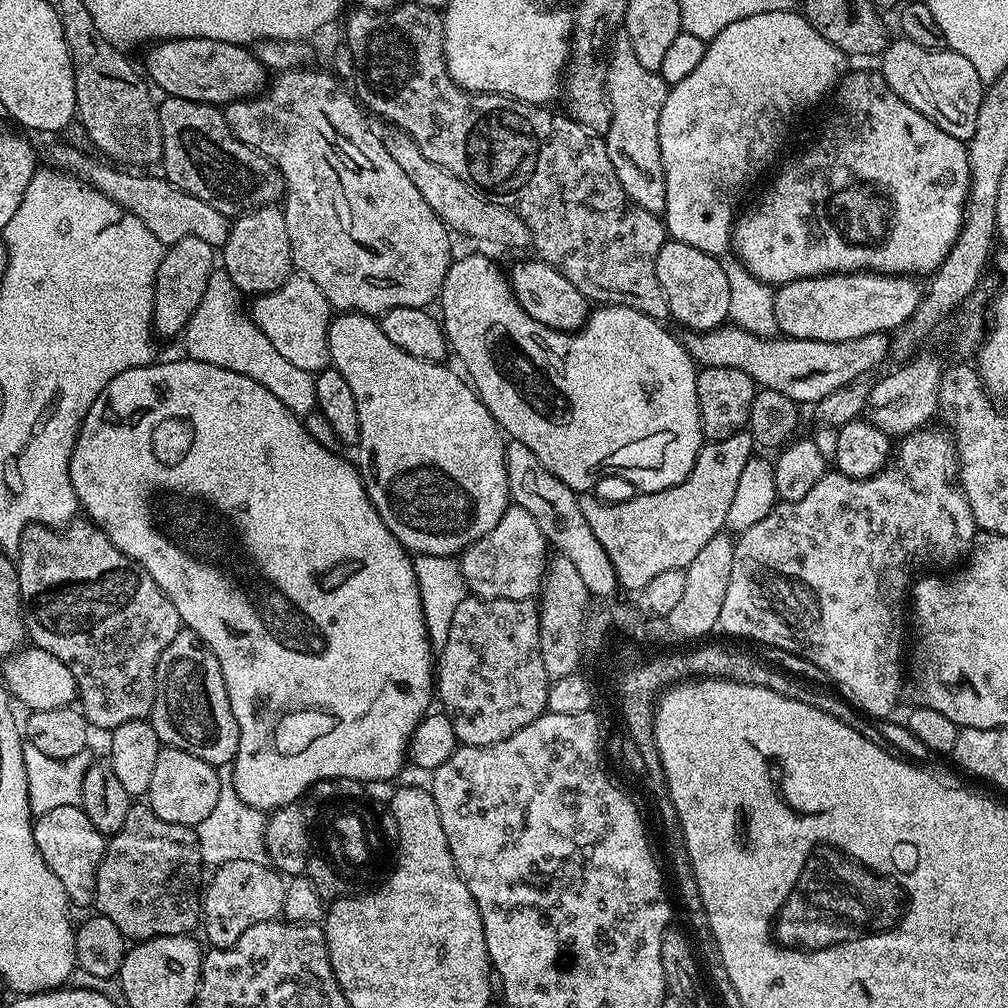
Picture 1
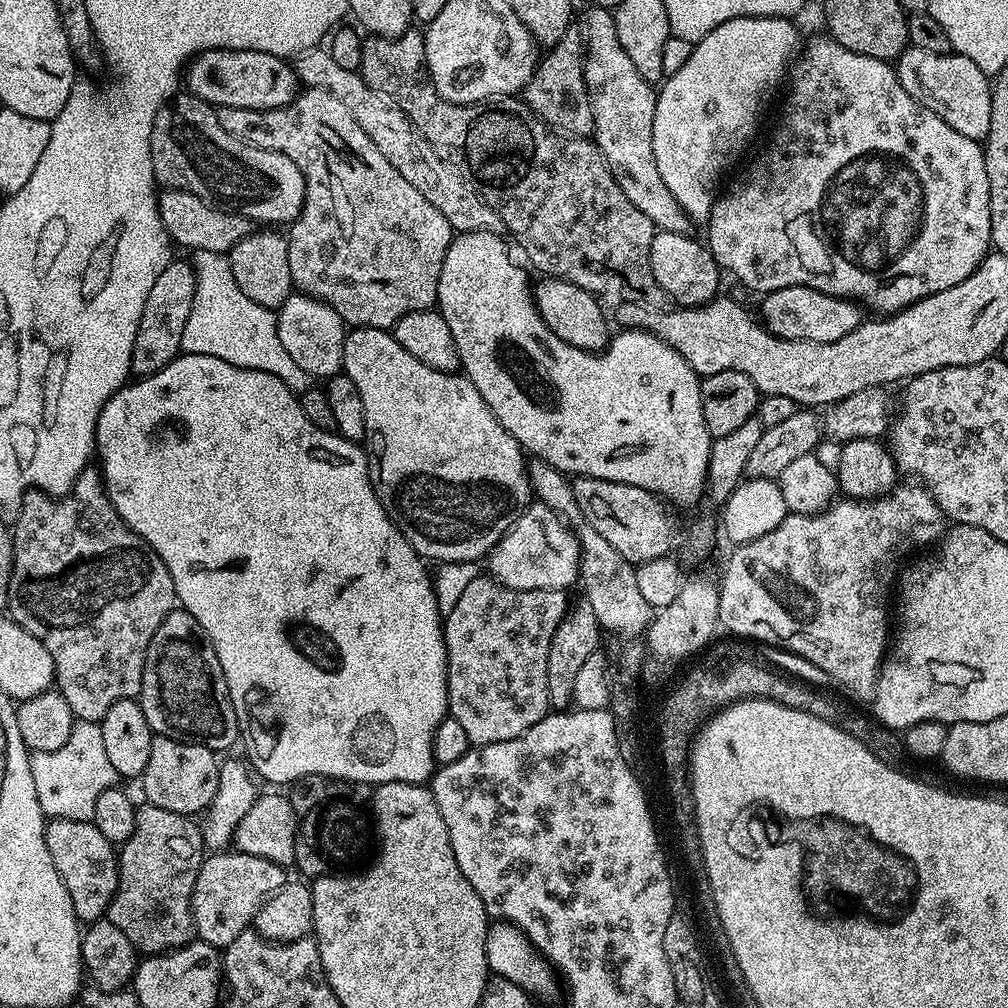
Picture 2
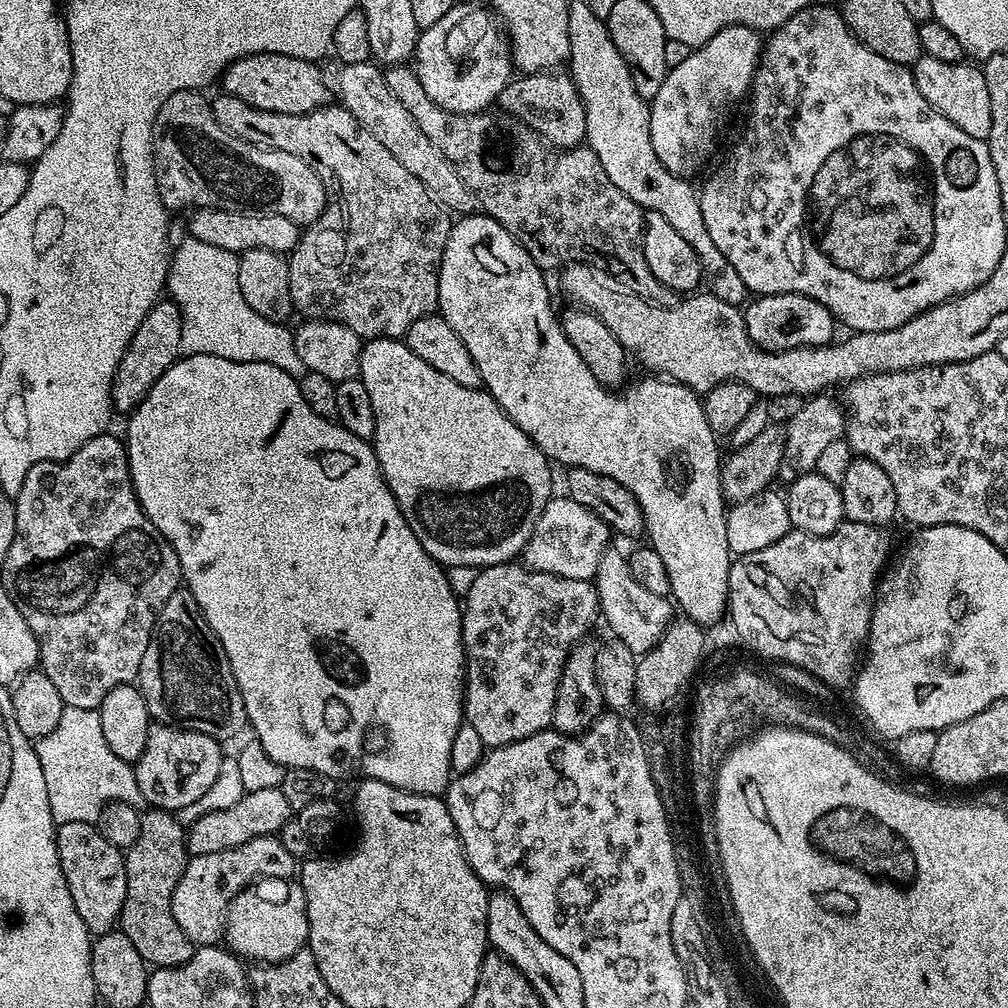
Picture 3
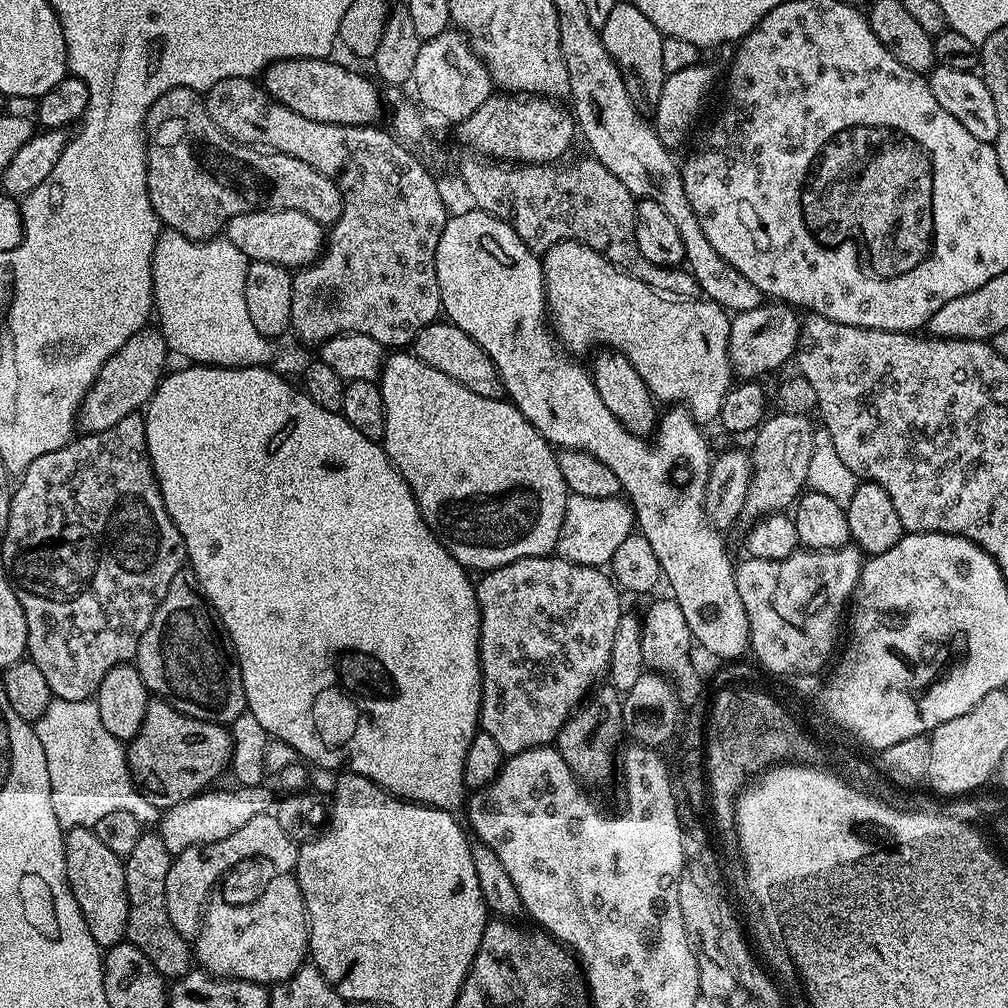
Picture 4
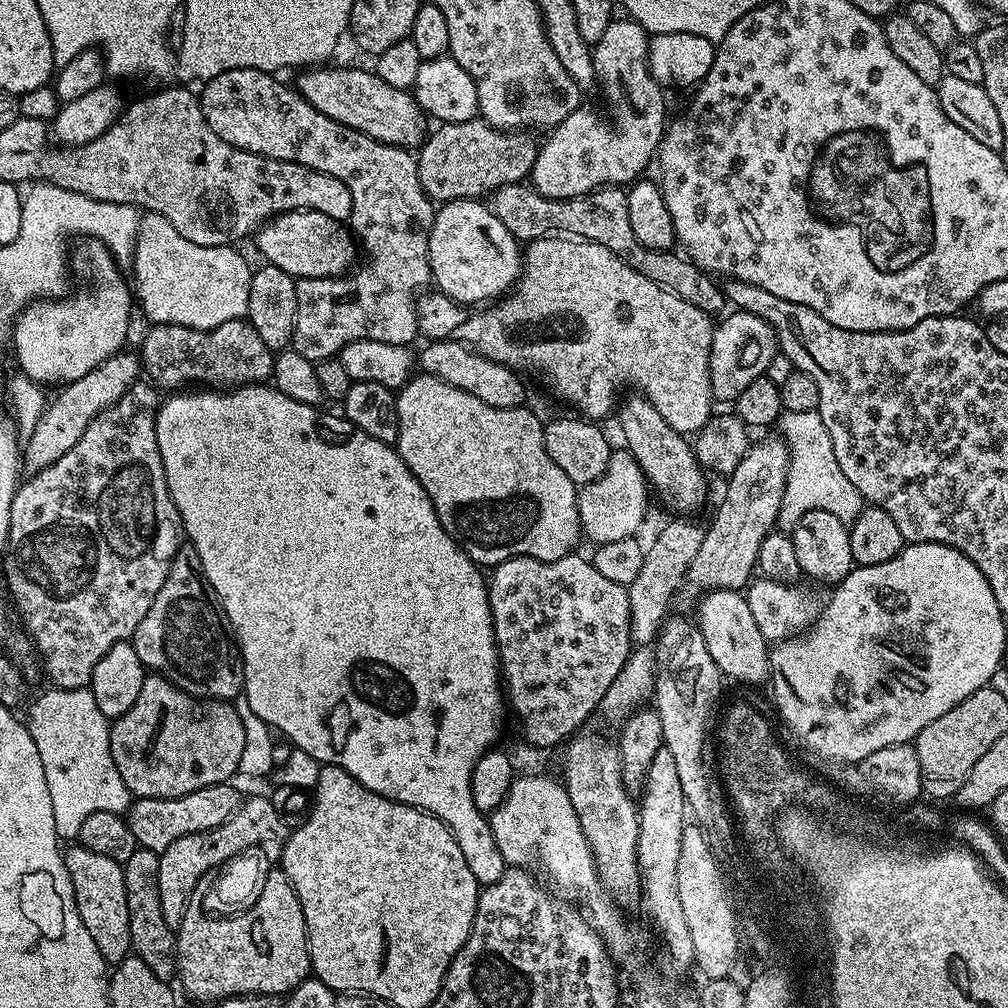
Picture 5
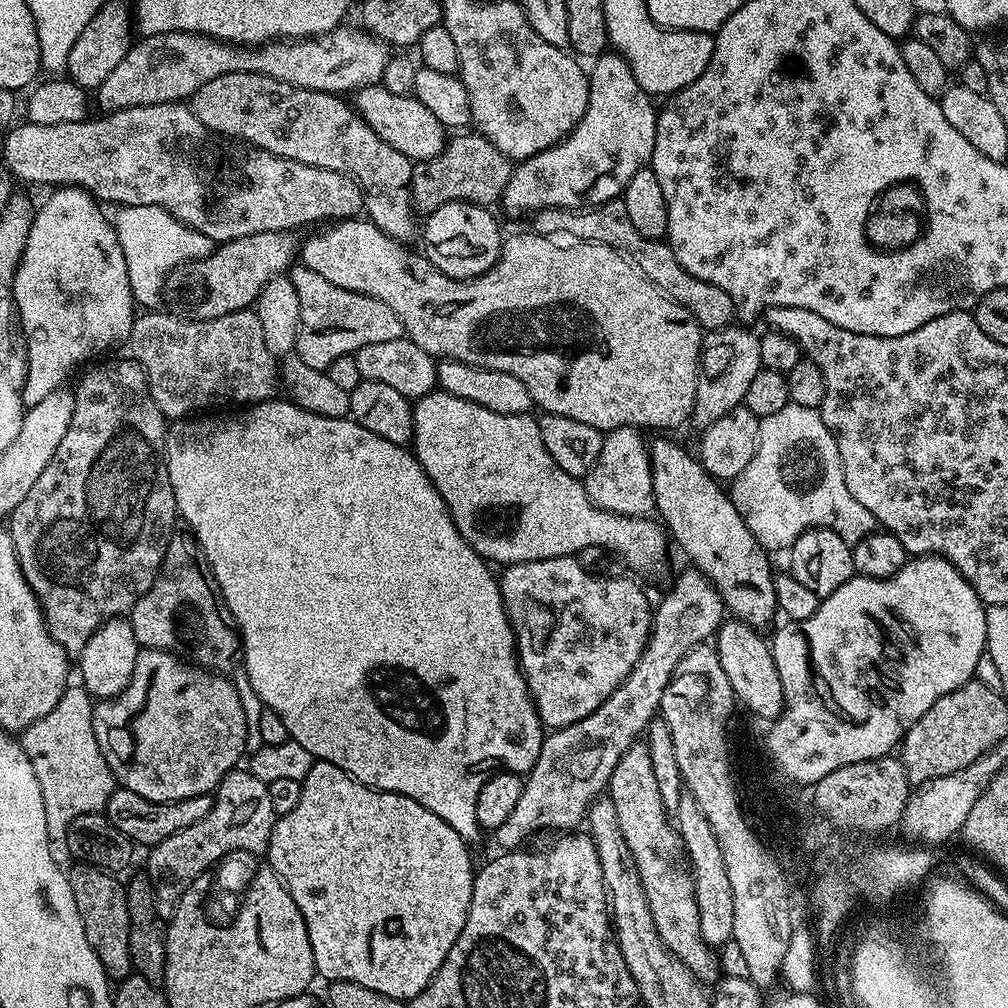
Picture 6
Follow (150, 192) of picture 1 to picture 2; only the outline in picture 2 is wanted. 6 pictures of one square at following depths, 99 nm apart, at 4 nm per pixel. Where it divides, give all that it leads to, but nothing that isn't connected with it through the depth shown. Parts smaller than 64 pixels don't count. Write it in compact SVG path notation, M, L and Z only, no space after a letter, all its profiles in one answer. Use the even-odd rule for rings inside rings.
M177 188L161 191L158 196L158 210L162 218L162 226L166 226L169 241L173 245L181 244L184 248L192 248L193 253L222 252L229 253L234 245L242 242L254 231L253 221L241 212L230 212L206 200L200 200L194 194L183 192Z

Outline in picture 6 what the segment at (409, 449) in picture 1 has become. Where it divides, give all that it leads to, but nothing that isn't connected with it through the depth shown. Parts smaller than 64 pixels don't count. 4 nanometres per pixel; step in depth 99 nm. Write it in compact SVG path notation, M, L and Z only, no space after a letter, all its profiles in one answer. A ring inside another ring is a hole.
M437 390L415 401L412 417L414 418L414 434L410 448L416 453L416 461L420 463L422 470L426 470L426 474L430 478L430 482L434 482L438 494L442 494L442 502L446 502L450 518L454 522L454 526L458 526L458 534L462 534L462 538L466 538L466 542L470 542L470 546L485 560L489 562L497 560L500 566L507 566L542 558L576 556L586 546L602 546L607 552L615 553L619 559L621 556L636 572L656 572L667 562L670 540L665 529L655 519L652 521L652 518L623 516L598 507L589 498L583 483L577 477L566 474L566 470L562 470L562 466L558 466L558 462L554 462L554 458L550 458L550 450L546 450L546 442L542 442L540 421L535 415L494 414L494 410L486 410L486 406L478 406L478 402L466 402L466 398L454 398L454 394Z

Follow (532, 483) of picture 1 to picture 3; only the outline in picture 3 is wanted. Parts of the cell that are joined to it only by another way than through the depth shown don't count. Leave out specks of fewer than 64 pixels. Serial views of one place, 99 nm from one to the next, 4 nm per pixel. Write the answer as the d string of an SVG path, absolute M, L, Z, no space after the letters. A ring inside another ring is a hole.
M615 550L604 553L594 583L600 603L600 616L603 623L604 620L608 623L608 628L612 631L609 633L626 646L630 646L630 650L638 658L650 651L674 619L673 601L668 596L659 596L646 590L646 586L642 586L642 582L634 578L628 565L628 556Z

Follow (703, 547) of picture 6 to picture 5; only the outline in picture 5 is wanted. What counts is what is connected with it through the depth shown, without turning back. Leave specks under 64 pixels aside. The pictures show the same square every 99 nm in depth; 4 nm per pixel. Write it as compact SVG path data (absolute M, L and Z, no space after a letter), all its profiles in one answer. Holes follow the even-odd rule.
M628 394L619 401L620 432L624 435L623 447L636 459L644 472L651 491L656 492L673 508L676 514L696 514L704 504L704 495L708 492L708 480L705 469L701 467L693 452L693 445L688 444L685 437L654 406L647 398L639 394Z

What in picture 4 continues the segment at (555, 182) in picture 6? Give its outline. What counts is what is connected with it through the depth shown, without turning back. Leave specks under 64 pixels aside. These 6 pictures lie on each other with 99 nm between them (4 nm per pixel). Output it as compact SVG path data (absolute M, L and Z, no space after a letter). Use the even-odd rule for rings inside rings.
M618 2L614 10L599 28L600 40L606 46L610 58L618 66L622 74L622 82L626 82L626 90L630 94L632 104L641 114L648 114L655 109L658 98L662 98L662 86L666 75L662 60L662 46L665 39L658 26L638 10L630 2Z

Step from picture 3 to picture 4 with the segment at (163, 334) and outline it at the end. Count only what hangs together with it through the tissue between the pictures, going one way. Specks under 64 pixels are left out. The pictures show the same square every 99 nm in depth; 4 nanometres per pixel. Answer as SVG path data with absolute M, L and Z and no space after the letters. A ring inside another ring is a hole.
M152 326L138 330L138 334L134 334L134 338L130 338L126 346L122 346L122 350L115 352L102 366L98 378L80 404L79 427L84 428L85 433L101 432L110 430L110 426L118 426L122 418L137 415L164 379L164 363L168 356L170 357L168 341L161 332Z

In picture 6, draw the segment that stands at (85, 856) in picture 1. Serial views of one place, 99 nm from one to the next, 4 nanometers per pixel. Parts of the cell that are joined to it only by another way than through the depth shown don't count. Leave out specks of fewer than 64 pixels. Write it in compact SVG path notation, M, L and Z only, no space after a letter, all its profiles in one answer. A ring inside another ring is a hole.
M73 863L67 869L68 881L74 890L74 902L78 902L78 914L82 914L82 922L86 926L86 938L90 938L90 946L94 946L94 954L98 954L98 962L106 970L109 981L119 982L133 975L130 958L130 914L126 914L125 885L119 884L117 877L89 864Z

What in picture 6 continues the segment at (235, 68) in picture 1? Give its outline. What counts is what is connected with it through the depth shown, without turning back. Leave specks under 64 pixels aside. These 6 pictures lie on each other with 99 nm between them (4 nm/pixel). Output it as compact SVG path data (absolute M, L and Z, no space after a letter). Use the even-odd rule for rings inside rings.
M367 84L365 88L358 88L354 93L354 107L357 114L365 120L398 154L406 154L406 158L413 162L429 160L439 155L446 143L446 129L422 102L418 102L413 95L403 96L402 94L390 94L380 84ZM356 99L356 100L355 100ZM445 135L445 136L444 136Z

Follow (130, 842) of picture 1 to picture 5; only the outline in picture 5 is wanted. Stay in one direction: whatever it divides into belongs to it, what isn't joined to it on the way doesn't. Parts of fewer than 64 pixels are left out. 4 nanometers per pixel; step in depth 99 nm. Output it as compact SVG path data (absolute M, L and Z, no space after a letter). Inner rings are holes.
M137 847L134 854L124 866L124 885L126 886L126 910L130 910L130 938L132 952L158 978L171 981L176 971L176 932L166 926L166 918L162 918L162 898L158 898L158 862L159 855L142 847Z

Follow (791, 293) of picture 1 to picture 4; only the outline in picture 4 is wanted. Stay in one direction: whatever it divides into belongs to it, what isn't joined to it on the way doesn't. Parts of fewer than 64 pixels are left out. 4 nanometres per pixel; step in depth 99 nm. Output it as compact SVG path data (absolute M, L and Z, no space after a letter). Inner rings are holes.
M765 302L754 310L737 312L731 317L730 338L728 339L728 361L732 363L732 371L740 378L764 378L767 372L780 368L796 355L796 343L800 337L802 316L791 304Z

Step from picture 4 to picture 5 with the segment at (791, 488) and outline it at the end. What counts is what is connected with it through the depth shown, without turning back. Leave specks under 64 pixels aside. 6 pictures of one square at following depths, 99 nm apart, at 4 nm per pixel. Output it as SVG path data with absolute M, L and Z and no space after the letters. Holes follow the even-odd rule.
M774 436L751 445L740 464L729 475L728 486L716 516L711 526L705 529L702 545L687 567L681 584L682 600L694 602L706 591L739 591L748 586L757 567L761 540L775 529L779 521L787 473L788 448L783 439Z

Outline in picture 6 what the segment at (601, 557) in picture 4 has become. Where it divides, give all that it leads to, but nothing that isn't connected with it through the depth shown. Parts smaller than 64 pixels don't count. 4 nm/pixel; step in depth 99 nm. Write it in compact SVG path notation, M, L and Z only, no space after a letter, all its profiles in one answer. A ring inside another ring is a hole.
M635 426L615 428L607 433L594 466L582 478L589 498L607 512L647 517L656 507L652 493L652 463L648 457L648 444L640 436L643 436L641 429Z

